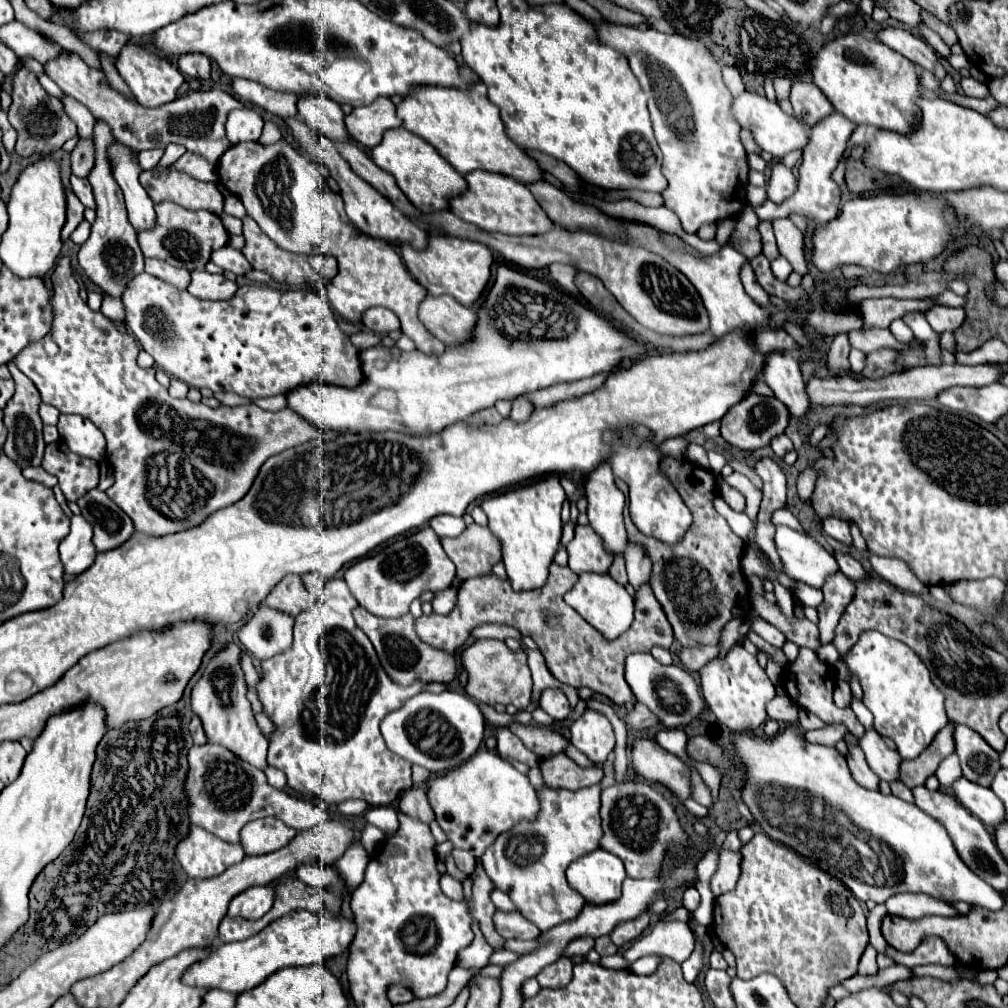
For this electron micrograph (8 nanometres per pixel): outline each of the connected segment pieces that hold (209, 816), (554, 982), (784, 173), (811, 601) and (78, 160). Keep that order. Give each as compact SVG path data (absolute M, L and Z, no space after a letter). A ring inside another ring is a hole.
M192 746L188 752L188 764L190 768L184 782L184 796L188 800L190 824L210 830L226 842L236 844L240 840L238 832L246 822L266 816L280 818L284 824L296 830L308 830L328 820L326 812L320 806L304 802L286 794L284 790L270 786L262 770L256 770L252 764L244 762L224 746Z
M564 956L558 958L554 964L546 966L536 980L542 988L564 988L572 980L572 960Z
M780 162L774 164L770 184L768 184L768 198L772 202L780 204L786 198L790 198L794 192L796 192L796 178L794 178L792 170L784 168Z
M776 572L776 580L790 590L803 606L817 608L823 602L824 596L820 589L794 581L780 572Z
M78 138L76 148L70 154L70 166L72 166L72 174L86 178L88 170L92 170L92 162L94 162L94 144L90 140Z

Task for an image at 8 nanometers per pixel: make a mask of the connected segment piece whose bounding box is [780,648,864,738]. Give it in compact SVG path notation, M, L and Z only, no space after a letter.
M800 648L800 654L794 662L786 664L782 670L782 678L780 678L782 686L786 688L788 696L792 698L792 702L812 714L816 714L820 720L824 720L826 724L844 724L856 738L864 736L864 728L858 722L856 714L852 712L852 708L838 708L832 700L832 692L836 686L836 672L830 664L822 662L816 652L808 650L808 648Z

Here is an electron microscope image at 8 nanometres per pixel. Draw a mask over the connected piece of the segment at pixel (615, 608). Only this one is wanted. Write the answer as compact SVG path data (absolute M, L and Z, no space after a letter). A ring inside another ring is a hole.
M584 572L578 576L578 582L574 588L564 596L564 600L596 630L600 630L606 638L616 638L622 634L622 630L628 630L634 618L634 600L626 592L622 584L618 584L608 572L596 574L596 572Z

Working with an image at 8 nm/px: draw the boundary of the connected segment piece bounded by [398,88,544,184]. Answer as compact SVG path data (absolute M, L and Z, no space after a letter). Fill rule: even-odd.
M460 88L420 90L420 94L412 94L412 98L404 98L402 104L398 104L398 116L404 120L406 130L430 142L462 176L472 170L488 170L512 176L520 184L544 180L542 166L508 138L498 108L478 92L464 92Z

